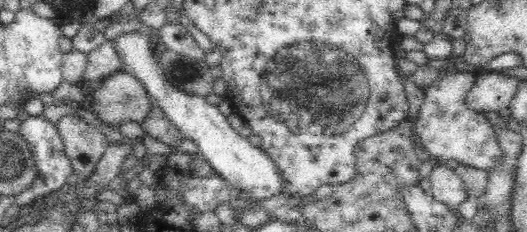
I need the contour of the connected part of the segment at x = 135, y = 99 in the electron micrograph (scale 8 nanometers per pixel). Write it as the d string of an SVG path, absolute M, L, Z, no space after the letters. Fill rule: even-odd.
M125 70L93 84L91 102L84 103L85 108L109 126L119 126L123 122L142 125L152 105L152 98L141 81Z

